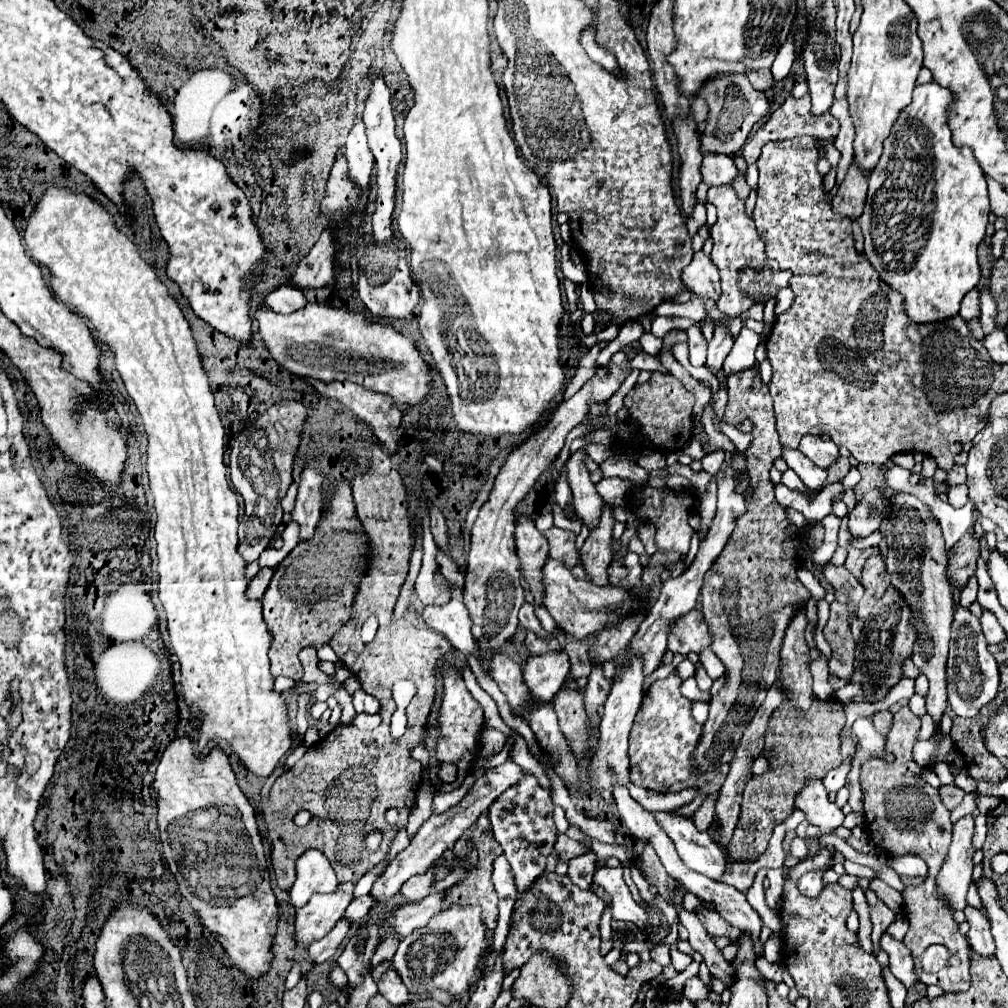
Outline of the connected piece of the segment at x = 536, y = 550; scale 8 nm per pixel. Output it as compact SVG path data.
M527 514L515 516L515 542L517 556L521 560L521 572L525 576L527 588L533 592L535 602L543 602L543 584L541 584L541 568L547 560L549 544L545 536L537 530L535 522Z

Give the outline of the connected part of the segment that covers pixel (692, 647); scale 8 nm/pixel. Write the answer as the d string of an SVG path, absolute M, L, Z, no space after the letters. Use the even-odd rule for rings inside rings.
M689 612L687 616L681 616L681 620L675 622L671 634L669 634L669 650L679 654L689 652L701 652L709 646L709 632L703 616L699 612Z

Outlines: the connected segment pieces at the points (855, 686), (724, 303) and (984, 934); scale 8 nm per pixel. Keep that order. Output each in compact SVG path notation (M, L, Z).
M853 683L853 684L847 684L842 689L835 691L834 697L843 704L843 705L849 705L853 702L853 695L855 694L863 694L864 691L860 690L863 687L860 683Z
M725 184L725 188L709 188L707 198L717 206L717 222L711 226L711 236L715 240L711 258L721 274L721 296L717 302L717 308L721 312L721 326L715 328L715 336L709 342L707 366L711 370L717 370L723 366L723 360L735 342L725 324L745 314L753 304L775 298L781 288L789 286L791 272L783 272L775 260L769 260L769 256L765 256L765 242L761 242L753 218L745 212L745 200L737 196L731 184Z
M967 906L965 916L971 926L971 930L967 932L967 938L969 938L969 944L973 946L973 950L979 952L981 956L993 956L995 944L993 944L991 932L989 932L989 920L985 918L985 914L973 906Z

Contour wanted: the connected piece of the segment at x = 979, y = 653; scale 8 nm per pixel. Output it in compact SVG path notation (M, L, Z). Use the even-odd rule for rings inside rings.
M955 608L955 620L951 628L951 642L949 642L949 660L947 660L947 692L949 692L949 706L957 716L973 718L979 708L991 702L997 694L999 686L999 670L997 662L987 650L985 636L981 632L979 618L975 618L967 608Z

